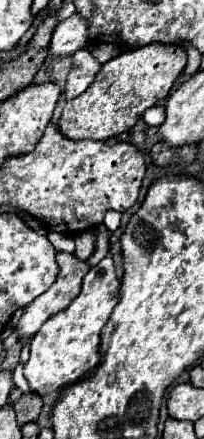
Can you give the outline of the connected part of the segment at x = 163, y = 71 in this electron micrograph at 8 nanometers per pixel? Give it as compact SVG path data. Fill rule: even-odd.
M149 44L105 62L95 82L63 108L59 130L71 140L109 140L129 132L141 114L169 96L175 80L187 64L187 52L181 46Z

